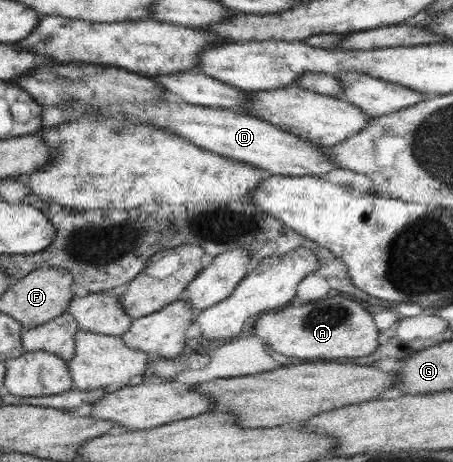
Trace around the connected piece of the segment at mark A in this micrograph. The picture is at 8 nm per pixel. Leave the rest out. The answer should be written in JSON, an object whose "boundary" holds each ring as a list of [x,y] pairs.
{"boundary":[[[342,296],[326,297],[308,304],[291,303],[282,309],[262,313],[257,319],[253,334],[276,352],[294,358],[320,358],[338,360],[372,354],[378,348],[378,334],[374,314]]]}

